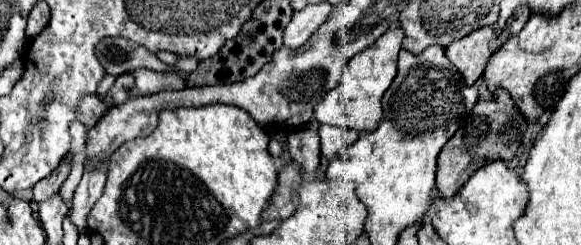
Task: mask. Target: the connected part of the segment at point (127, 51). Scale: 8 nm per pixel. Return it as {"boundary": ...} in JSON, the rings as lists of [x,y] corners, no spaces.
{"boundary":[[[103,37],[95,45],[95,55],[97,55],[101,67],[105,69],[105,73],[113,75],[113,77],[123,75],[137,67],[147,67],[153,71],[173,71],[171,67],[161,63],[155,57],[155,53],[151,53],[143,45],[137,45],[123,37]]]}

